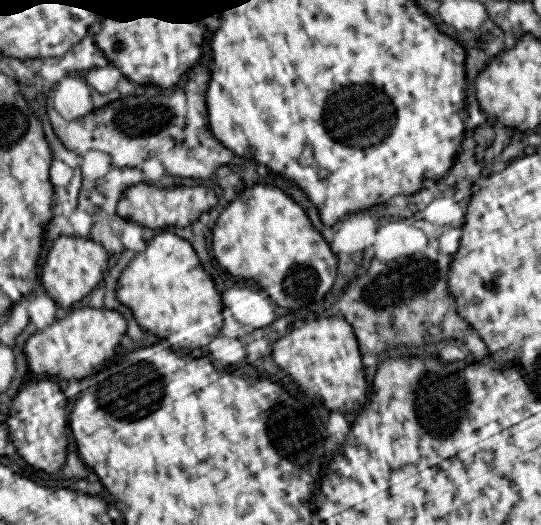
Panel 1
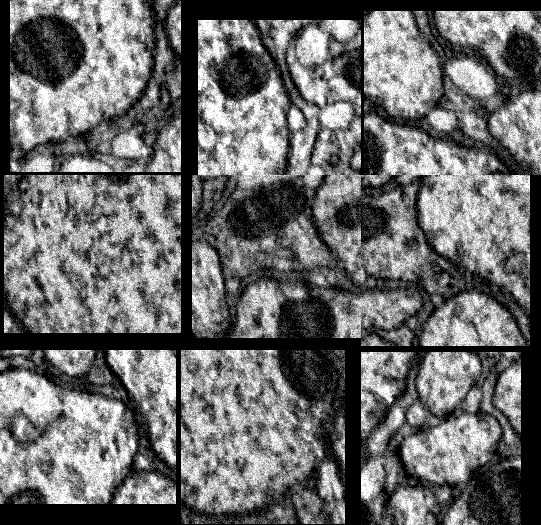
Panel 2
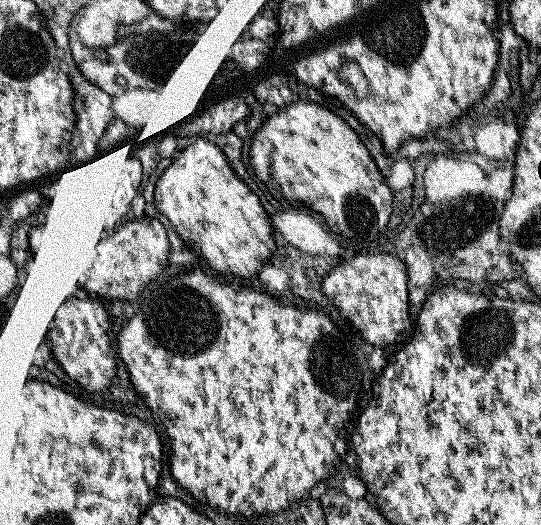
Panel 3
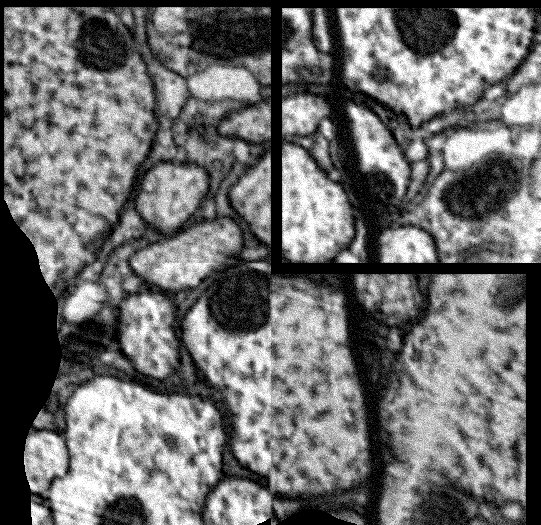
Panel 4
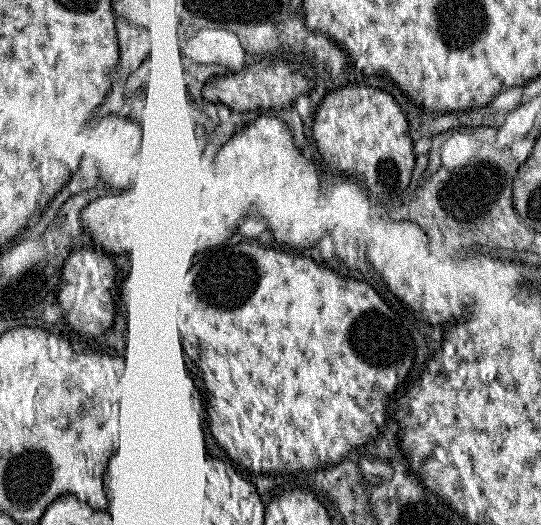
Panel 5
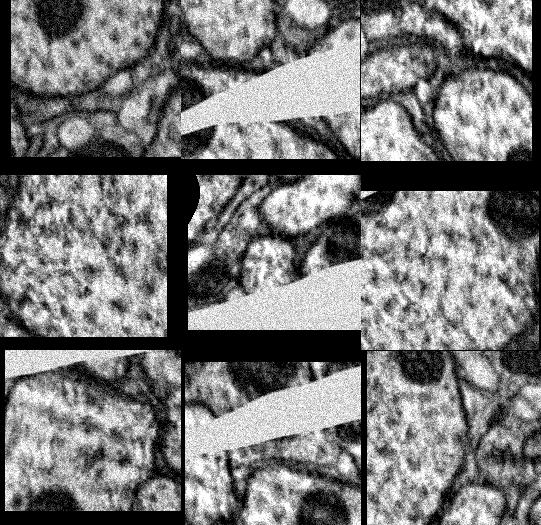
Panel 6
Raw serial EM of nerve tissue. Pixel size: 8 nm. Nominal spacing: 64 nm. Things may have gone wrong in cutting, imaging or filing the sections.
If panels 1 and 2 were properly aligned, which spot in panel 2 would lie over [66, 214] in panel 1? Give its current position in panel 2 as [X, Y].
[301, 164]

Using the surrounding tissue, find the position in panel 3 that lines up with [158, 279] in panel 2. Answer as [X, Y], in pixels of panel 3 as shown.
[525, 473]

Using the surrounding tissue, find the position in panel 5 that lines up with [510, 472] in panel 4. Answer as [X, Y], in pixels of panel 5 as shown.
[507, 504]

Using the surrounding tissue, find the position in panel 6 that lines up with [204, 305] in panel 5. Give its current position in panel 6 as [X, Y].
[174, 356]

